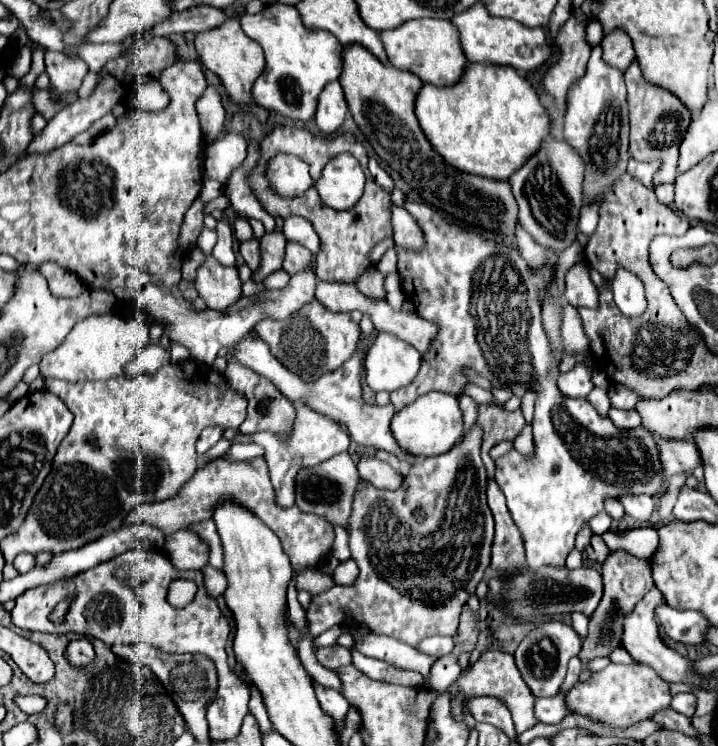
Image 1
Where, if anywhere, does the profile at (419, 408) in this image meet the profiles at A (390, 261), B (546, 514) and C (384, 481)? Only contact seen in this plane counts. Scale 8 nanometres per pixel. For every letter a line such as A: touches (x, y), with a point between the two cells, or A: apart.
A: apart
B: touches (427, 393)
C: apart

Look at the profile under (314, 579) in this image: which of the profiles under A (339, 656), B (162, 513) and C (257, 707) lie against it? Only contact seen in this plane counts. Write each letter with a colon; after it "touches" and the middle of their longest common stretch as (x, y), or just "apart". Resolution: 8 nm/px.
A: apart
B: touches (307, 568)
C: apart

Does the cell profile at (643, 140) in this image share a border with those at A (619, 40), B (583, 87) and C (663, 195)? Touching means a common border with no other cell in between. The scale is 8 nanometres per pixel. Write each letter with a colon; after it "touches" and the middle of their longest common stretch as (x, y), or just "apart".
A: touches (629, 65)
B: touches (628, 114)
C: touches (663, 183)

